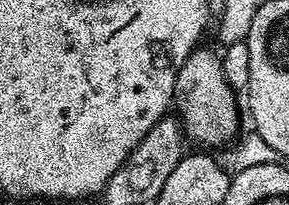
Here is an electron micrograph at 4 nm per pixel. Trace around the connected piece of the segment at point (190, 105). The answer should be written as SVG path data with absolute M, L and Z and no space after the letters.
M196 47L188 55L186 62L182 62L182 66L178 70L178 78L174 82L174 94L172 95L174 112L180 124L183 125L185 137L191 143L193 140L196 146L204 146L200 144L224 144L223 146L228 146L237 139L236 131L240 128L240 112L242 116L242 108L241 105L240 108L236 105L237 89L232 88L230 82L226 82L223 59L217 53L215 56L210 49L204 47Z

